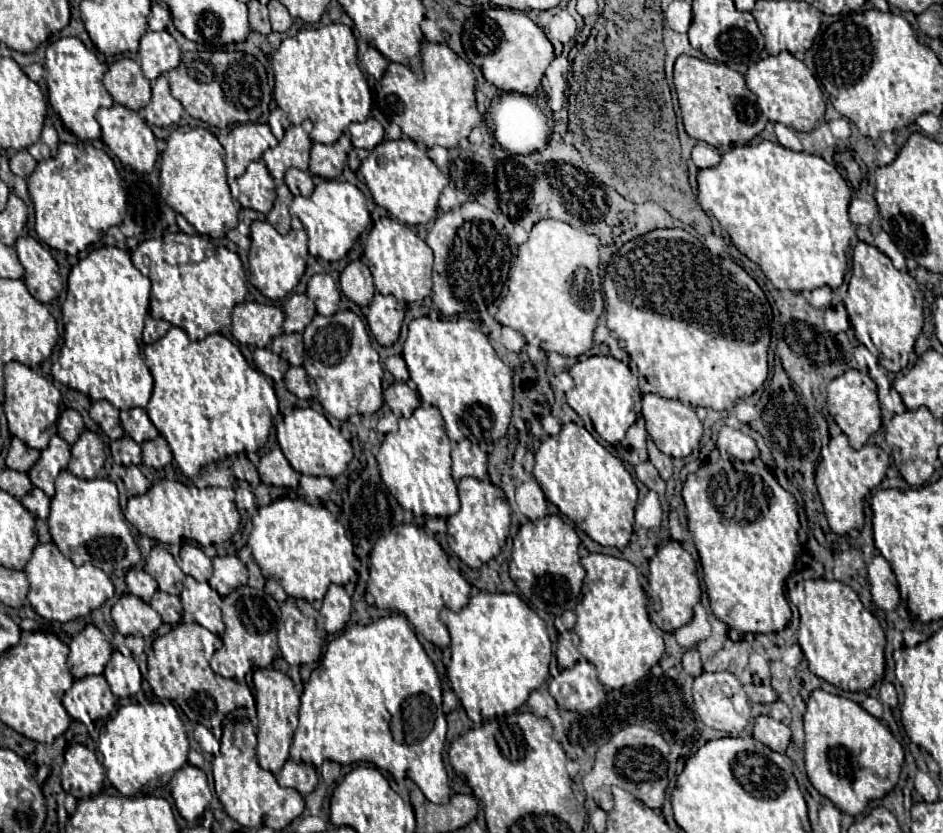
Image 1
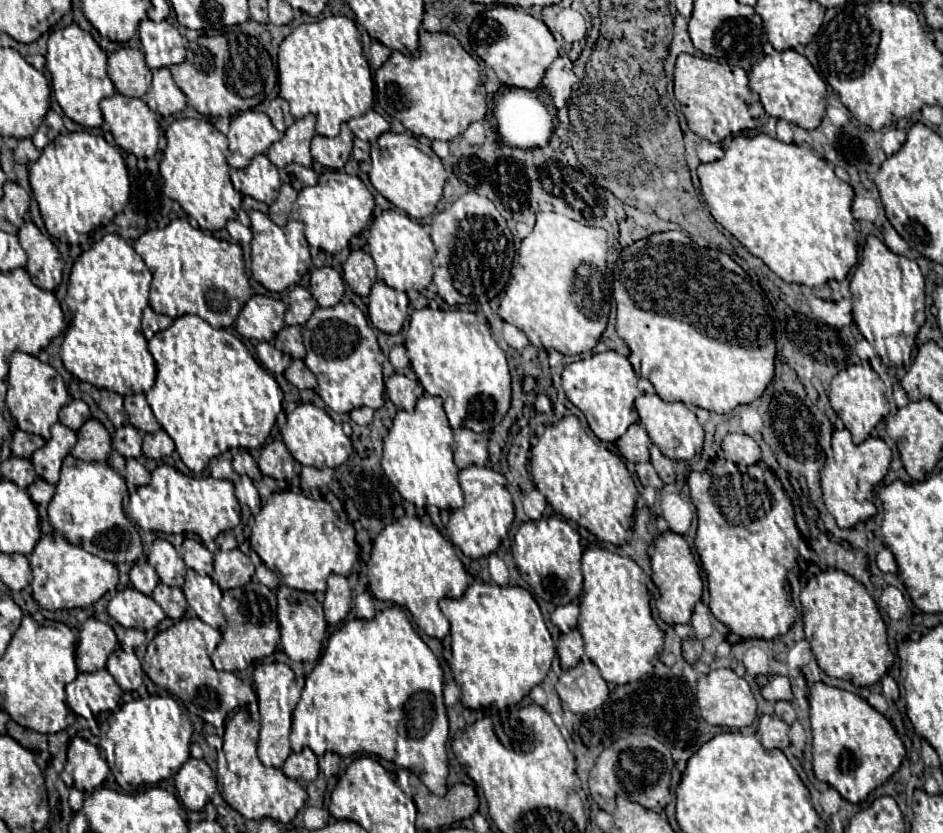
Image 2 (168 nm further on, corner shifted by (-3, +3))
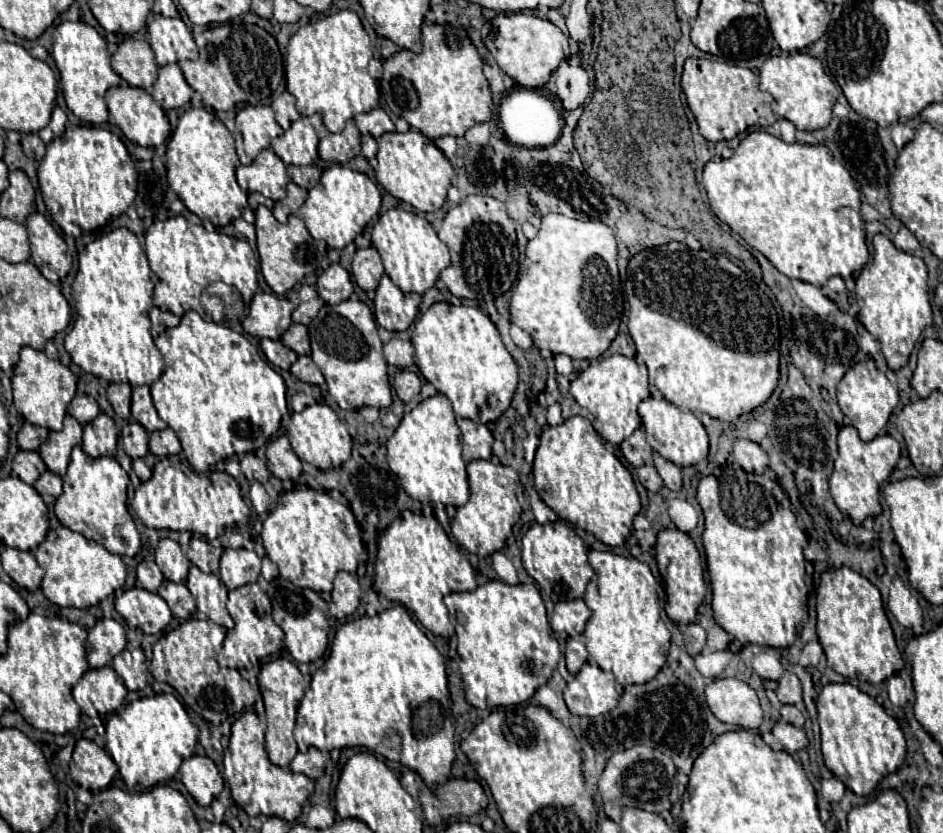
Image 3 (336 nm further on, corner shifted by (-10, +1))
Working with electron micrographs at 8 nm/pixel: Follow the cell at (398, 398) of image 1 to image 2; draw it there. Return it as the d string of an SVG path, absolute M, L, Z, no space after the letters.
M391 375L385 383L387 387L387 395L389 399L393 401L393 405L397 409L405 409L405 411L411 411L415 407L415 401L417 401L417 395L415 395L415 389L417 389L417 379L411 379L407 375Z

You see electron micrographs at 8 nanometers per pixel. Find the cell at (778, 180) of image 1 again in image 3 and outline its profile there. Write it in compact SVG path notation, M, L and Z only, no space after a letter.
M753 131L738 145L730 159L706 163L702 185L716 217L750 247L758 249L788 279L800 279L822 287L834 275L848 279L870 259L864 221L860 217L860 191L846 167L836 161L824 145L790 145L766 131Z

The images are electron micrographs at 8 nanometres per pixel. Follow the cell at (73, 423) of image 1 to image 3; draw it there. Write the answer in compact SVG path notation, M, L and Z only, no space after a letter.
M76 395L68 407L68 415L72 415L80 425L90 423L100 413L98 403L90 395Z

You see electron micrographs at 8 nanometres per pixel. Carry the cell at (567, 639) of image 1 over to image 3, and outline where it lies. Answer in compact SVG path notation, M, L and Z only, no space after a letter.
M583 634L568 640L564 657L566 657L568 671L570 671L570 673L578 673L580 667L586 663L588 657L586 637Z

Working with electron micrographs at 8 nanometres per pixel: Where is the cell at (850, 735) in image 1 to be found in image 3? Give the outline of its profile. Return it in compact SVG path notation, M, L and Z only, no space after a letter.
M828 683L816 697L822 733L824 765L856 795L870 795L876 785L896 773L906 757L906 739L894 717L890 717L870 695L850 683Z

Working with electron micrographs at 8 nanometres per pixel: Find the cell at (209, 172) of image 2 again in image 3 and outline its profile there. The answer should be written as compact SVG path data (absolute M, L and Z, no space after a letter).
M190 109L180 117L176 131L166 144L167 180L172 191L204 225L224 227L236 217L242 217L242 209L248 205L248 193L238 187L237 165L234 137L220 119L206 109Z

